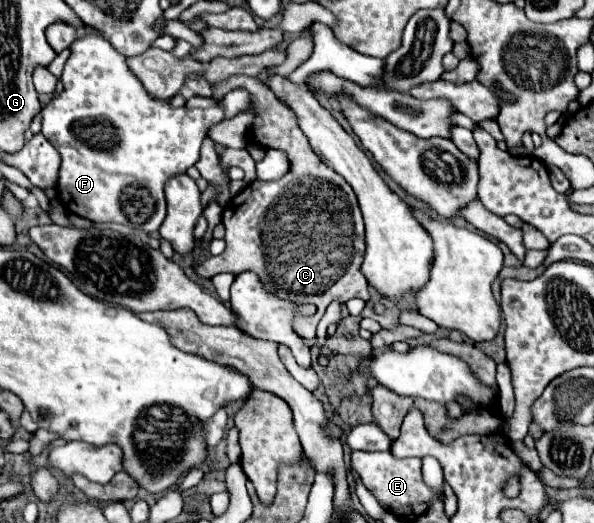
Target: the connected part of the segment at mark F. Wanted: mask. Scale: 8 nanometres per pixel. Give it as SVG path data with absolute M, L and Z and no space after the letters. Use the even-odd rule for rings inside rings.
M77 36L71 44L71 56L65 64L65 70L61 74L61 82L65 86L65 90L61 94L57 94L43 110L41 110L41 134L59 150L63 162L61 162L61 170L59 170L59 180L57 180L57 198L61 202L61 206L71 212L71 214L77 214L81 218L87 218L91 222L117 222L117 224L125 224L125 226L131 226L135 230L145 230L145 232L157 232L159 226L163 224L165 220L165 194L163 194L163 188L165 188L165 182L175 176L175 174L183 174L187 172L189 166L193 166L197 160L199 160L199 148L201 148L201 142L203 138L207 136L209 128L219 124L221 120L225 120L223 116L223 110L215 104L211 108L173 108L169 104L169 100L159 100L155 96L151 96L143 84L137 80L137 76L127 68L127 58L121 56L119 52L115 52L115 48L111 48L111 44L107 44L107 40L103 40L101 36Z

